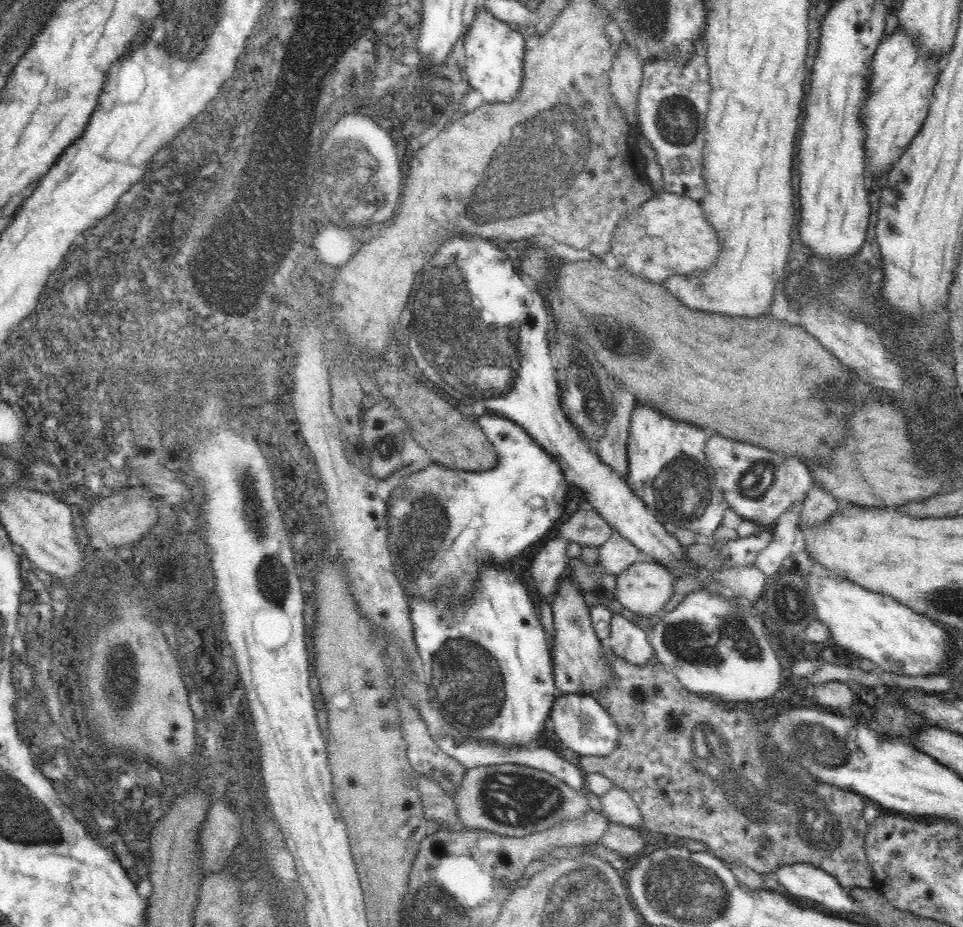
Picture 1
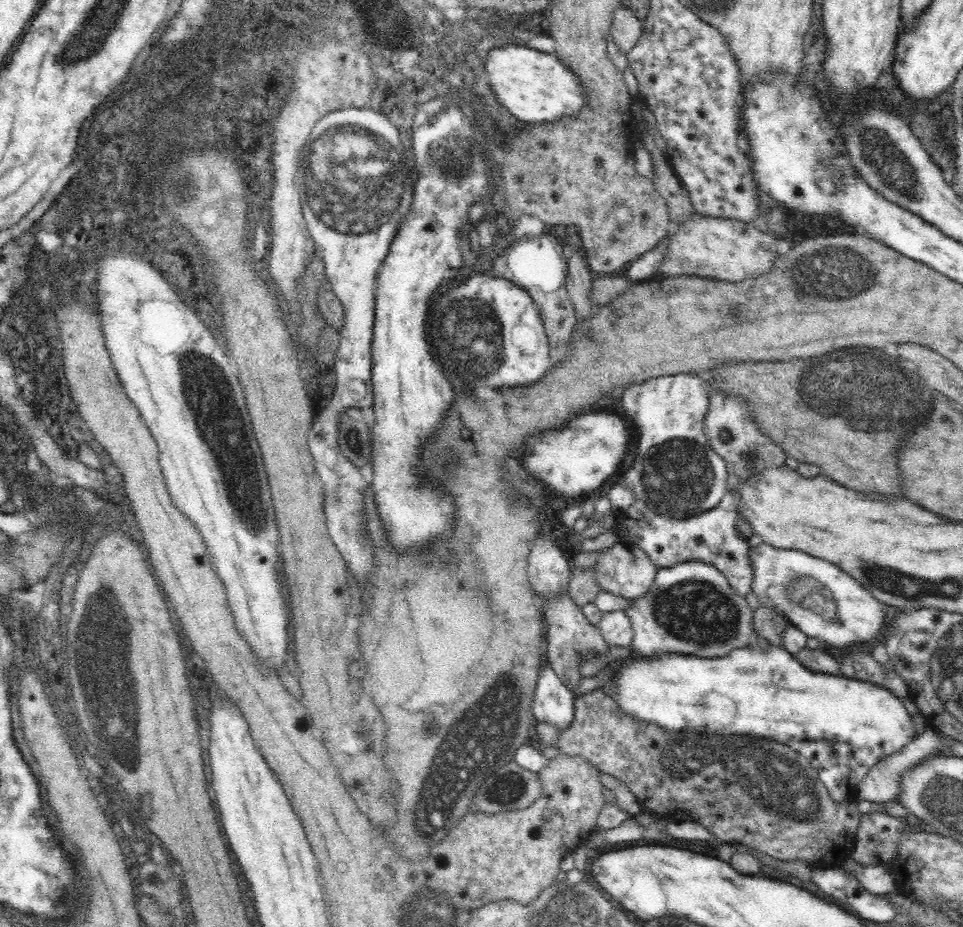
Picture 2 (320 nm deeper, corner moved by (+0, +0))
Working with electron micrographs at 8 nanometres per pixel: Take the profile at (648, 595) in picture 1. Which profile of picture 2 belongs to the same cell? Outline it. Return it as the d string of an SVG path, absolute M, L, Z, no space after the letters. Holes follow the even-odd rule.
M617 542L612 548L601 550L592 568L594 568L594 577L596 577L596 582L600 583L601 590L610 592L614 596L623 596L628 600L634 600L646 594L658 574L658 569L648 555L631 543Z

